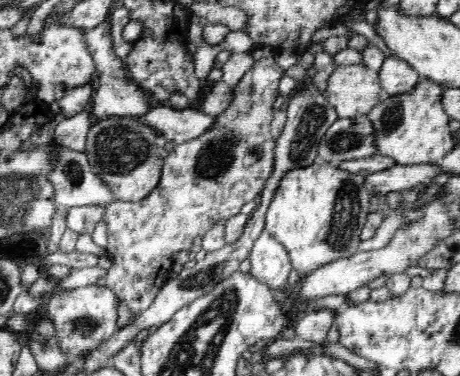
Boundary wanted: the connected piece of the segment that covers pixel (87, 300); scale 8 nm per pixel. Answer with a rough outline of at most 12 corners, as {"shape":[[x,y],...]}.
{"shape":[[108,287],[58,290],[46,299],[70,360],[118,330]]}

